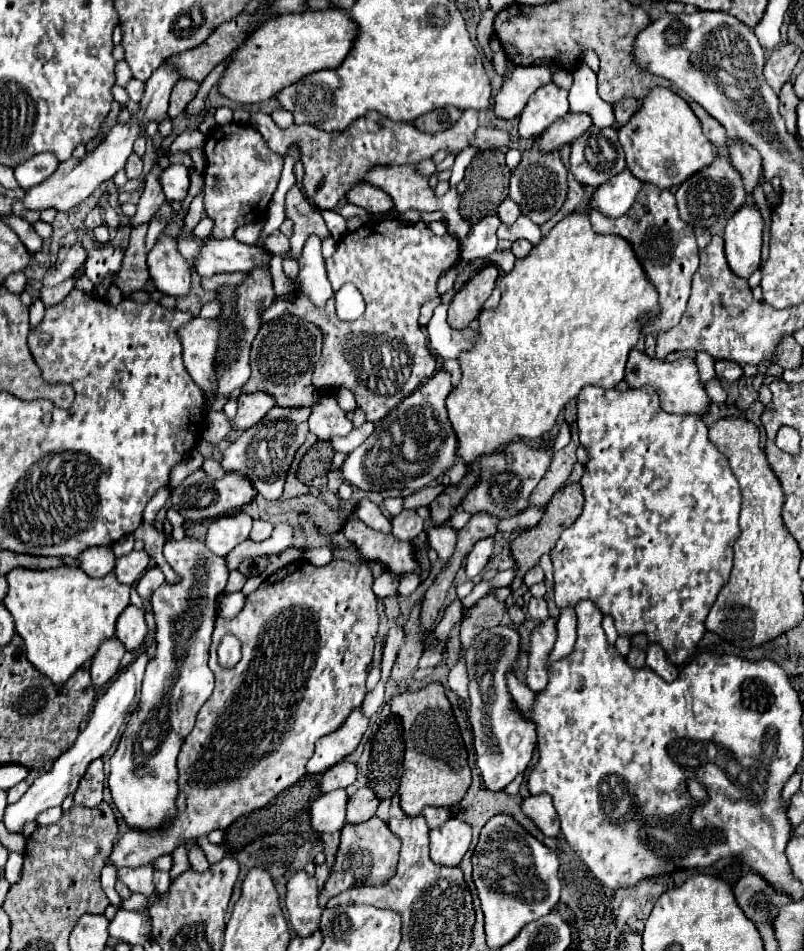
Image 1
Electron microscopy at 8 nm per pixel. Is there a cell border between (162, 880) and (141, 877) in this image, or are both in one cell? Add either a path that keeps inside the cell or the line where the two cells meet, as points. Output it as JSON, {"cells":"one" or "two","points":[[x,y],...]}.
{"cells":"two","points":[[155,867],[153,873],[153,881],[156,887],[156,891]]}

